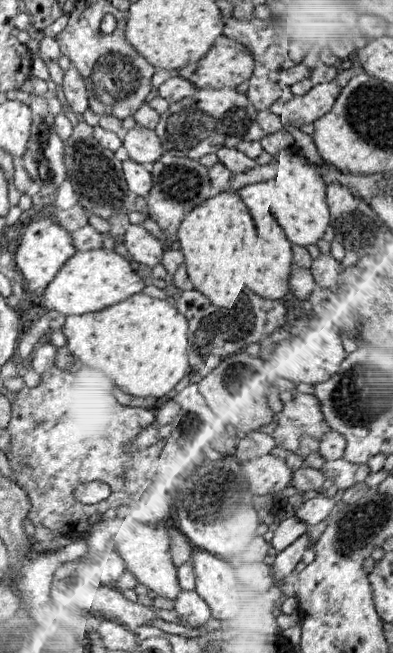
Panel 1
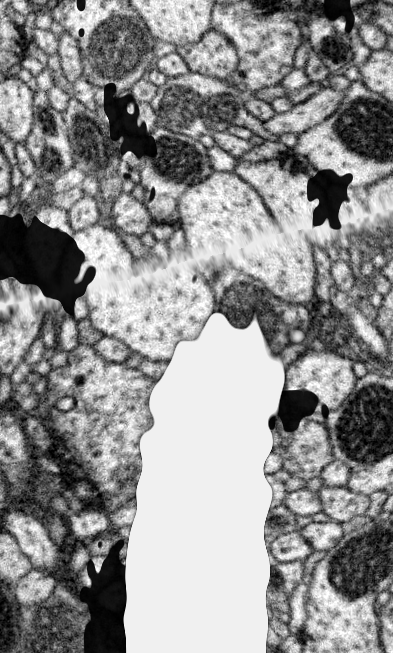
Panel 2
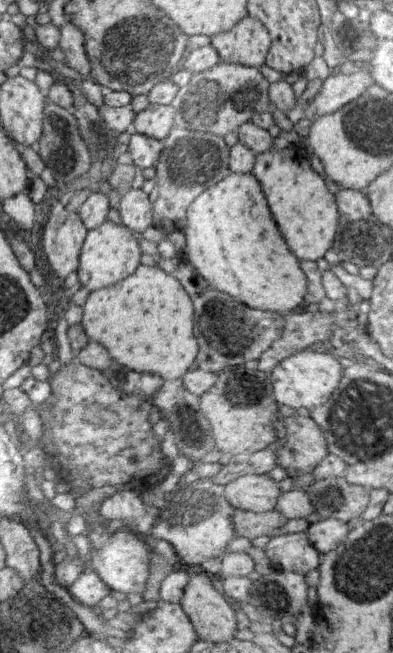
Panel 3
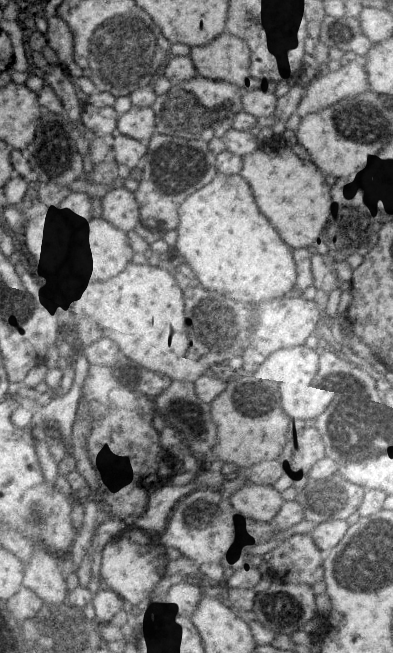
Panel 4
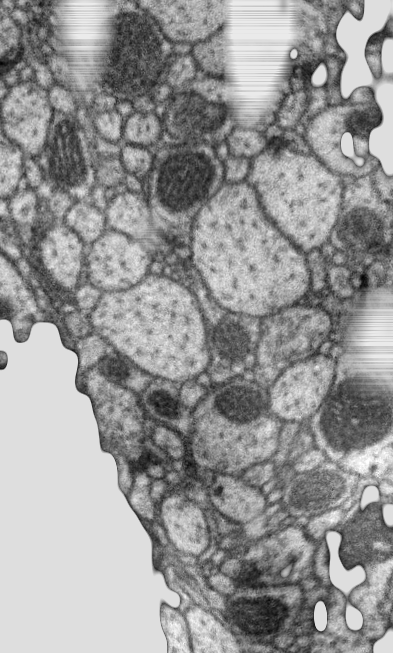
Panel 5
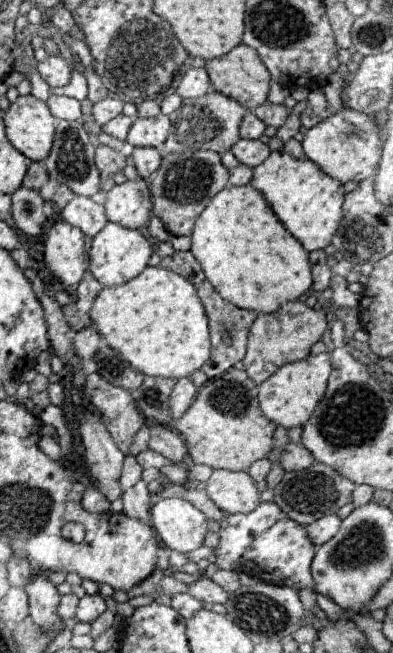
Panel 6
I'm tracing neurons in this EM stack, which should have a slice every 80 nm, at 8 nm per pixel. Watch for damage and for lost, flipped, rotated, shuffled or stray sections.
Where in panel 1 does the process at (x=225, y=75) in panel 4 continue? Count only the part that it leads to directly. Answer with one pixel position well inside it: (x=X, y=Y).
(x=227, y=66)

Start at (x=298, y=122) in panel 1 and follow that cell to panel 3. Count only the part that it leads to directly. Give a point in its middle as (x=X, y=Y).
(x=336, y=92)

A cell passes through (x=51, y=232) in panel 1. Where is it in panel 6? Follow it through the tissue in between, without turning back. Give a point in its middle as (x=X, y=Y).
(x=63, y=249)

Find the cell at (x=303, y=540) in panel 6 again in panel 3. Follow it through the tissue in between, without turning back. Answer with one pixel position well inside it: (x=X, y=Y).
(x=294, y=554)

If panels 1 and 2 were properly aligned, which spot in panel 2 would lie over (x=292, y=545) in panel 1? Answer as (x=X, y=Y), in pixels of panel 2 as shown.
(x=290, y=561)

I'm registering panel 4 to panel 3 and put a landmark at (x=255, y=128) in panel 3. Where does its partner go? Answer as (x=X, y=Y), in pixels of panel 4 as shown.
(x=238, y=131)

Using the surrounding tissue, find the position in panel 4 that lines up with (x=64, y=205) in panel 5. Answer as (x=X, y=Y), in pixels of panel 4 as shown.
(x=54, y=195)

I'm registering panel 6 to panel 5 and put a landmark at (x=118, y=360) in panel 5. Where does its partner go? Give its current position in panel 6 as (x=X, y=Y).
(x=115, y=359)

